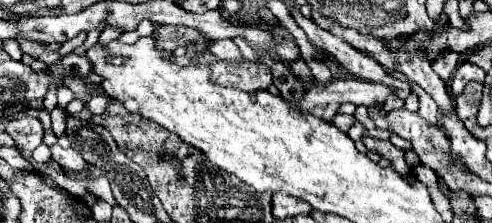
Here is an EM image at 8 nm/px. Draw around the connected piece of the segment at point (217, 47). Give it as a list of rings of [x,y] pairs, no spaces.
[[[215,40],[209,44],[209,52],[219,58],[219,60],[227,60],[227,62],[237,62],[241,58],[241,52],[237,48],[237,44],[233,40]]]

